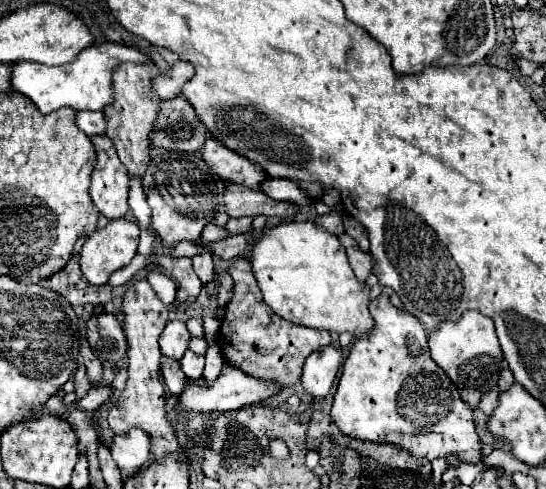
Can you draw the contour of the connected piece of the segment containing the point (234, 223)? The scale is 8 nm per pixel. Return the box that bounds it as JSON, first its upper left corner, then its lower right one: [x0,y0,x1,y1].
[225,218,251,234]

